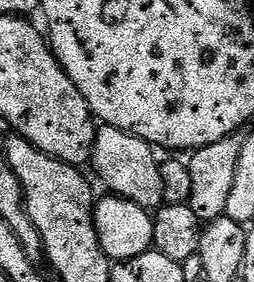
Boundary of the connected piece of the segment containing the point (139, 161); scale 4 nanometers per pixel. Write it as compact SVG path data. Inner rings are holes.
M100 124L96 130L90 164L91 167L96 167L101 182L108 187L105 189L111 195L121 196L149 210L155 210L164 204L160 160L152 145L142 138L109 124Z

